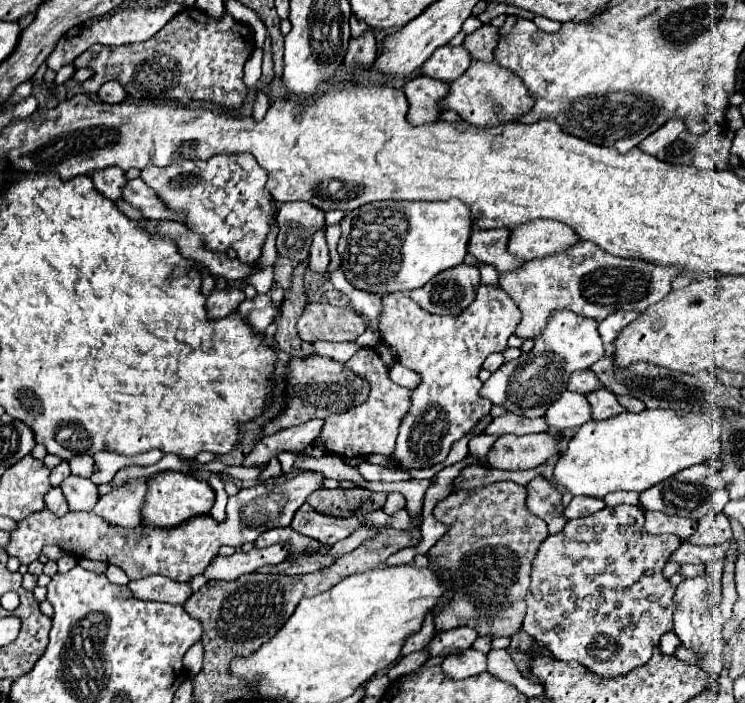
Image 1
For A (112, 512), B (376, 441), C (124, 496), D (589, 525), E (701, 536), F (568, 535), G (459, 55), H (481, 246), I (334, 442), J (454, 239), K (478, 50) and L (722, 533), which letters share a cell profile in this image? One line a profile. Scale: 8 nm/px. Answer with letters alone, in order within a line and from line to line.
A C
B I
D F
E L
G
H
J
K

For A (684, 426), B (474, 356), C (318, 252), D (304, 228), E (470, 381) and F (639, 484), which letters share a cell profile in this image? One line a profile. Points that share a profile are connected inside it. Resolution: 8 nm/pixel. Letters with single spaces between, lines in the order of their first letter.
A F
B E
C
D

